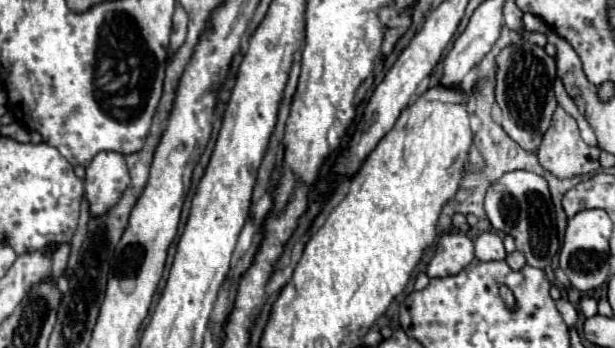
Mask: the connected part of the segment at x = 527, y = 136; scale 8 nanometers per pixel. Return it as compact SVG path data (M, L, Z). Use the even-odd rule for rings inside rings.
M524 41L522 45L504 47L496 57L496 67L496 101L502 107L502 127L516 143L520 143L520 147L534 151L558 107L554 95L556 63L544 47Z

